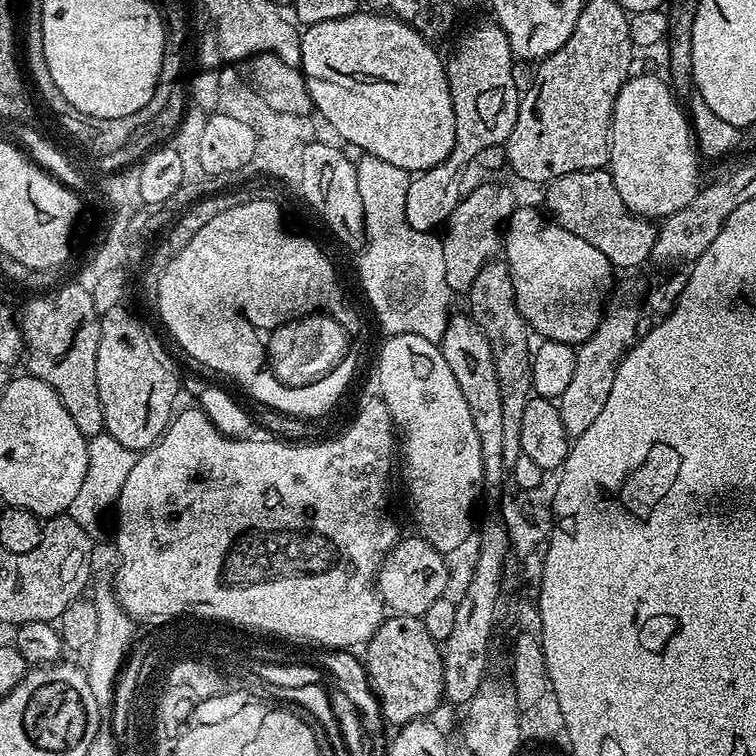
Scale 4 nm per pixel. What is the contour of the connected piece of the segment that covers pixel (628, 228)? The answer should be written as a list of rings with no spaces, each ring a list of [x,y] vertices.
[[[595,168],[566,174],[551,181],[546,191],[547,211],[554,217],[555,223],[570,230],[570,234],[578,234],[578,238],[590,242],[594,250],[606,254],[613,269],[636,268],[639,264],[649,263],[656,241],[657,225],[626,207],[622,202],[622,194],[618,194],[618,186],[614,186],[611,171]]]

